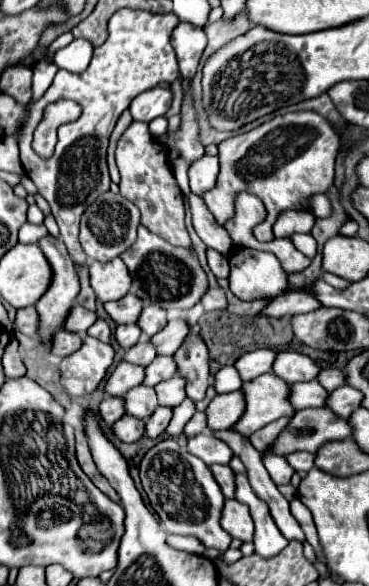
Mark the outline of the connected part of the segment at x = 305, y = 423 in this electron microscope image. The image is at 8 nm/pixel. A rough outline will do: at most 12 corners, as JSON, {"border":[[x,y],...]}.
{"border":[[331,408],[299,410],[269,452],[317,452],[353,436]]}

